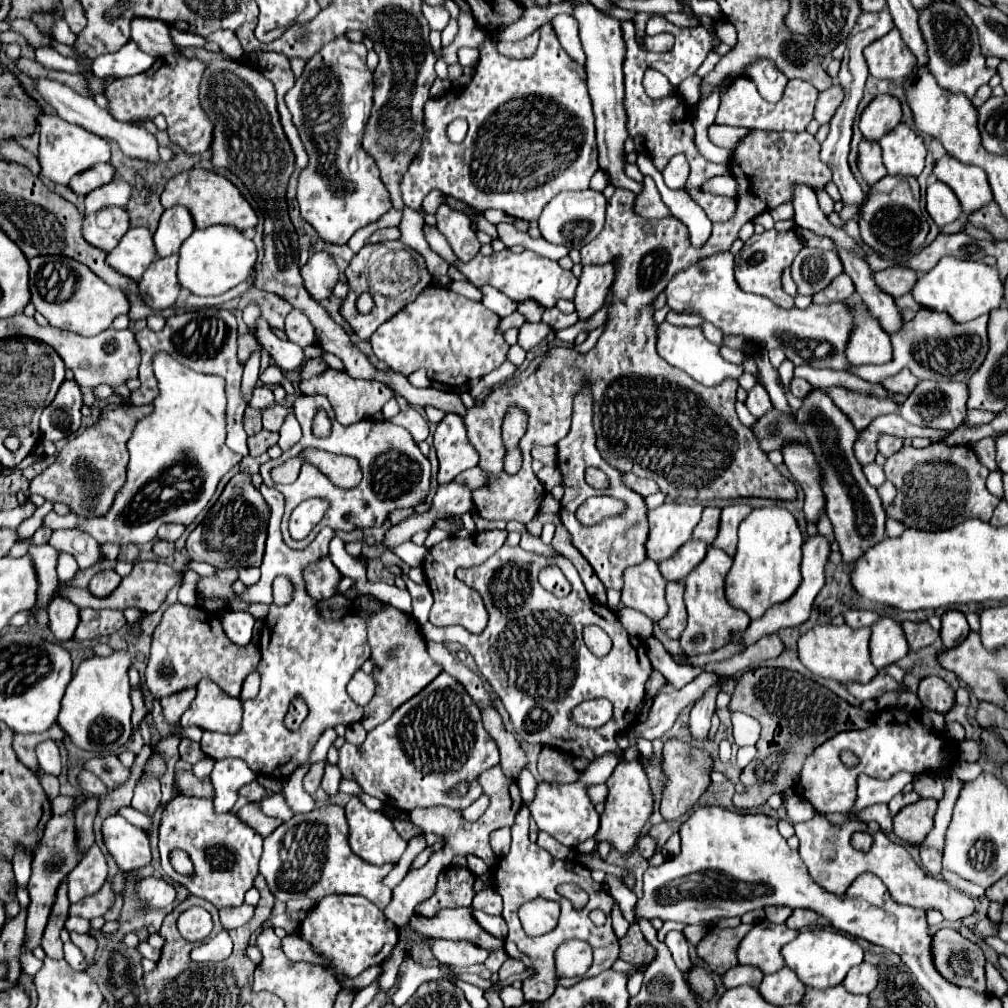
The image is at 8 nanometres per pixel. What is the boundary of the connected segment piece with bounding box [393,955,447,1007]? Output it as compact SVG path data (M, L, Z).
M409 955L397 969L397 991L393 995L393 1003L401 1007L425 981L441 981L447 979L447 975L439 967L423 967L413 961Z

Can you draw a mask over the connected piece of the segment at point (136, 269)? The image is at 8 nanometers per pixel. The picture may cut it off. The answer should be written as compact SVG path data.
M131 227L123 235L119 245L109 253L107 263L115 271L139 281L145 269L155 261L155 257L157 251L153 245L153 233L145 227Z

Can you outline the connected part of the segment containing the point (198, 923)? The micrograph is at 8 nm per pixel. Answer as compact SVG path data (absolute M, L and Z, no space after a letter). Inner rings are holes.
M193 906L179 917L177 927L185 939L203 941L213 929L212 916L203 907Z

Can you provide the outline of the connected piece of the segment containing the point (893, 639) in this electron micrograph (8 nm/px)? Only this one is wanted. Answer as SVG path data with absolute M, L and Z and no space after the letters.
M879 617L871 631L871 661L879 671L909 653L907 637L895 619Z

